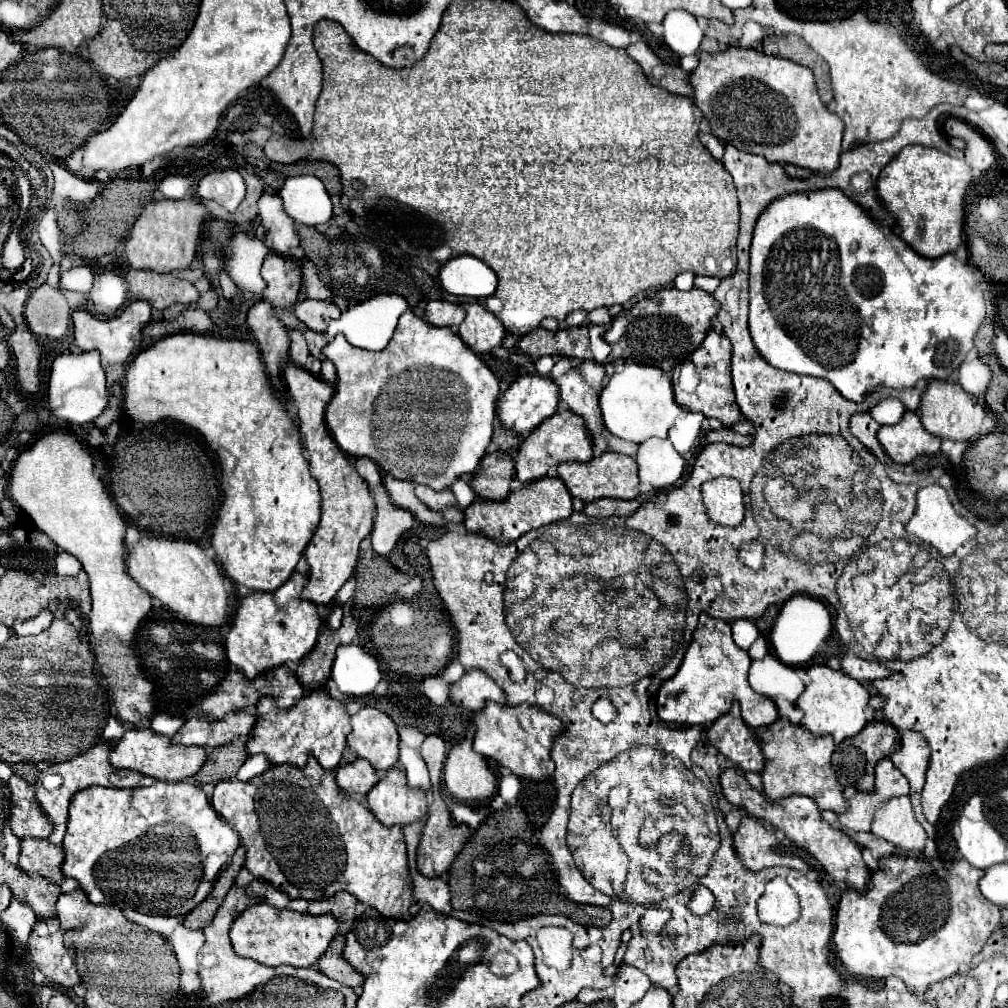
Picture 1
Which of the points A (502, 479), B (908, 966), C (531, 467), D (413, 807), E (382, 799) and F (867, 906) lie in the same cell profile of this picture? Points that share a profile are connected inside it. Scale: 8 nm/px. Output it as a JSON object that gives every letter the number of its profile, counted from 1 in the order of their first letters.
{"A":1,"B":2,"C":3,"D":4,"E":4,"F":2}

